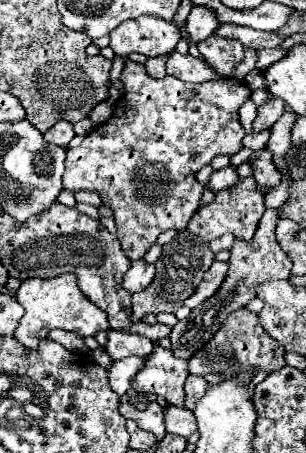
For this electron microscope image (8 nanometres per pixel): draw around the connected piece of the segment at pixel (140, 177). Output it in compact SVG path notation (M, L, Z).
M139 16L135 20L119 24L119 28L115 28L115 32L111 32L109 36L109 46L113 48L113 52L125 56L125 70L121 72L125 94L117 102L113 116L105 124L99 124L91 134L87 134L87 138L77 148L67 148L63 190L97 192L103 204L115 212L117 238L121 242L123 252L129 260L141 260L155 244L161 232L171 228L185 230L189 218L197 212L201 194L205 190L203 184L199 184L195 178L197 170L209 164L215 156L233 156L243 148L241 140L245 136L245 130L239 122L239 108L251 96L251 92L243 82L237 82L233 78L219 78L203 84L187 84L175 80L173 76L167 76L163 80L151 80L143 72L141 64L135 64L127 58L127 54L131 53L154 58L172 52L181 38L181 30L173 22L159 20L155 16Z

